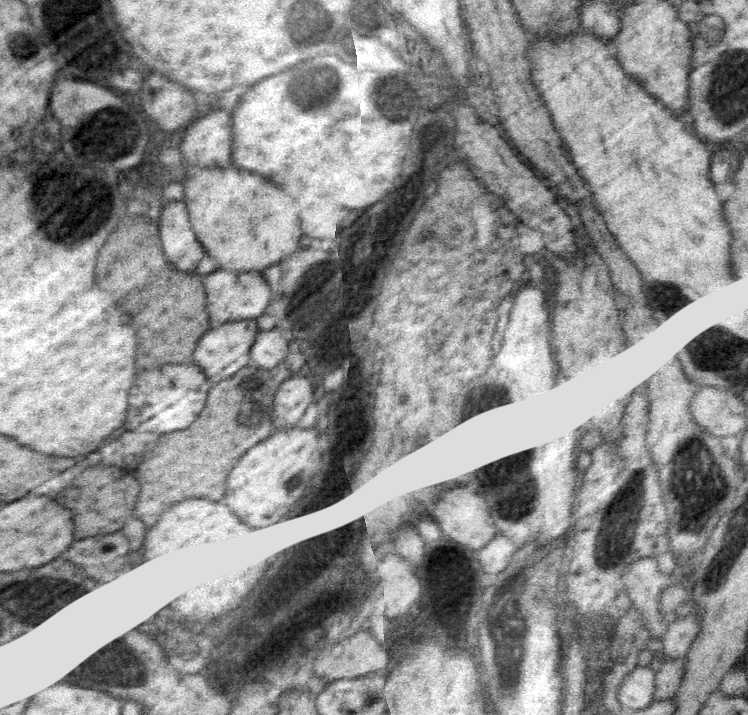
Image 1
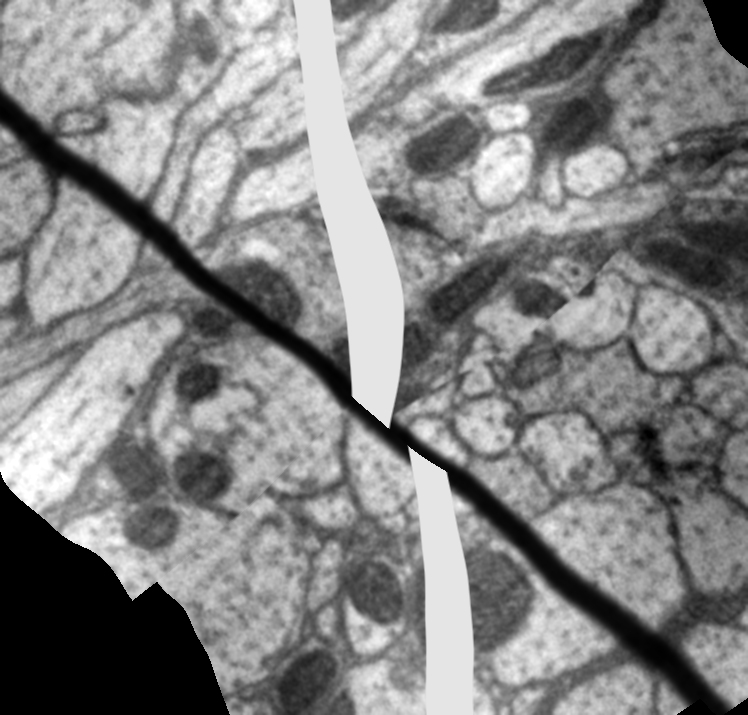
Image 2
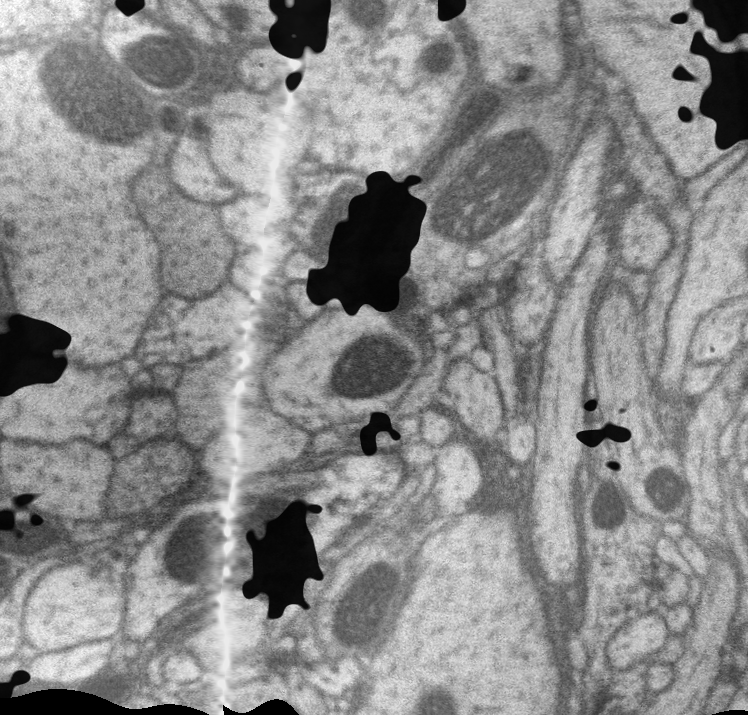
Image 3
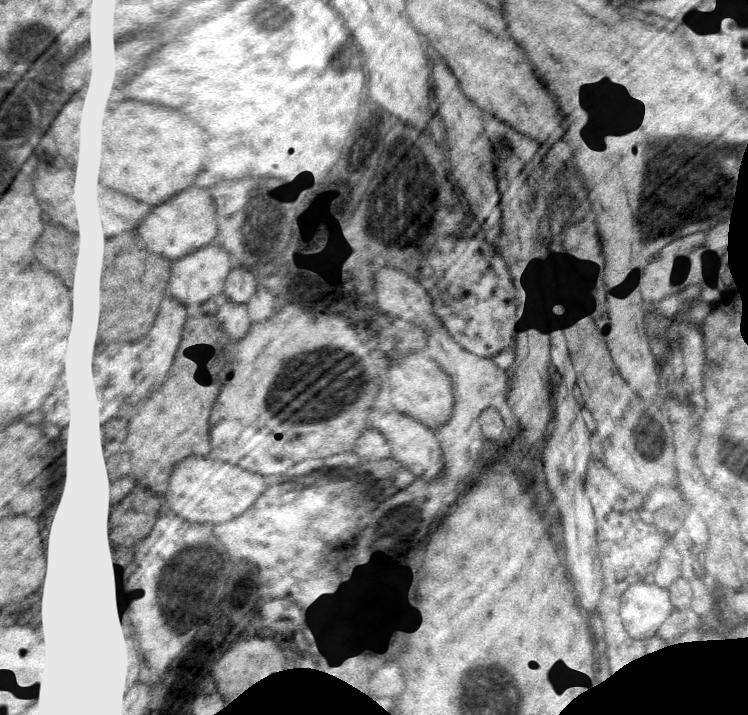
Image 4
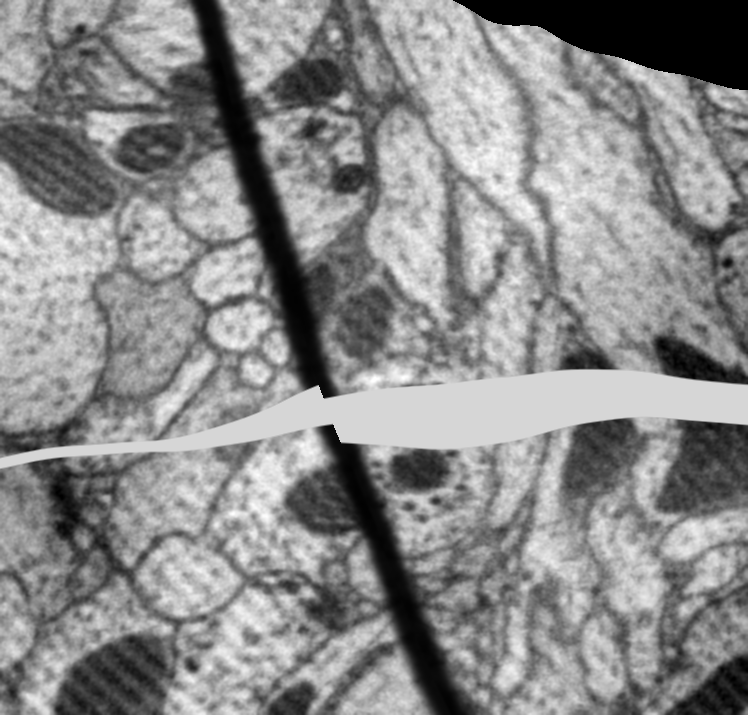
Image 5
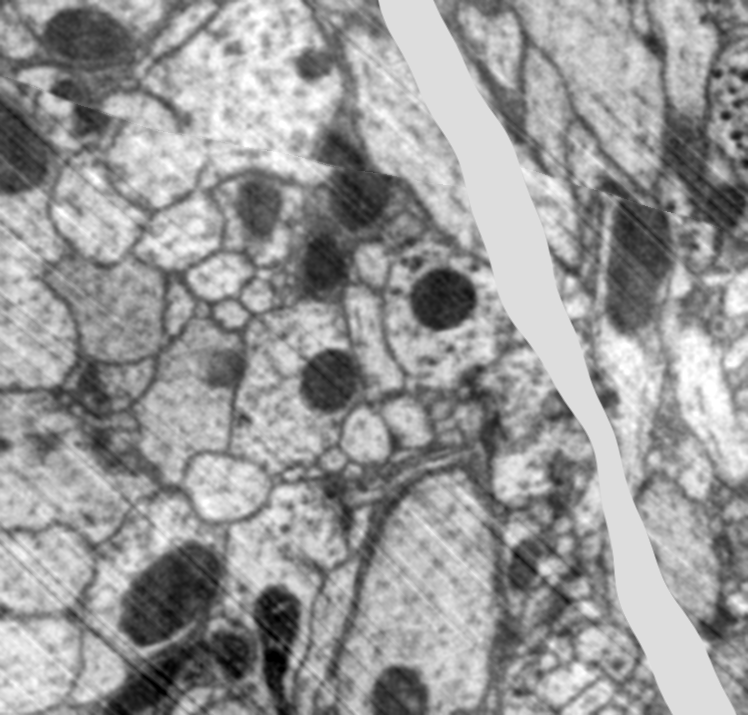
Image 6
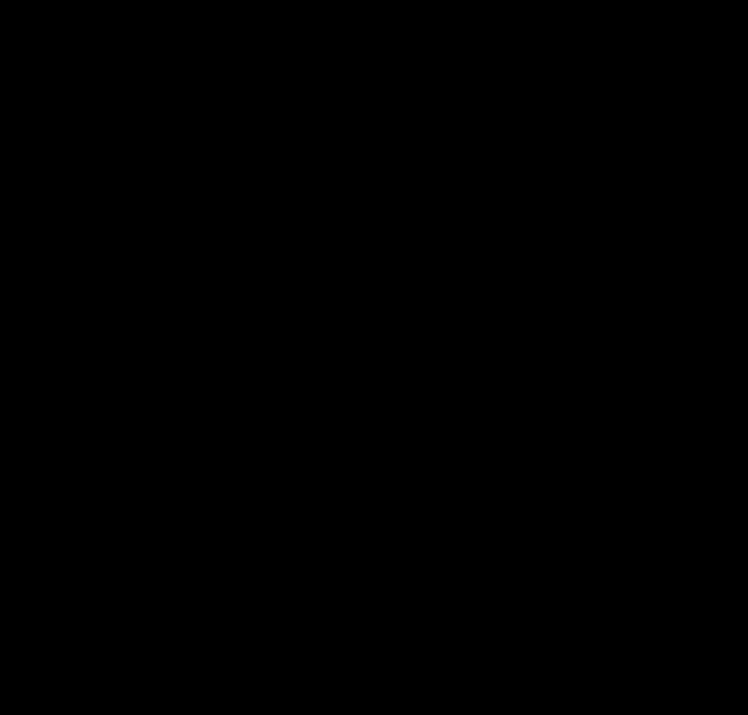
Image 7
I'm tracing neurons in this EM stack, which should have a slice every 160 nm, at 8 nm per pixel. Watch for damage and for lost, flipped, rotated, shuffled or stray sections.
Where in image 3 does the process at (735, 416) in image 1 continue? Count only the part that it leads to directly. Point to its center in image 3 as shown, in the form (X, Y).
(716, 336)

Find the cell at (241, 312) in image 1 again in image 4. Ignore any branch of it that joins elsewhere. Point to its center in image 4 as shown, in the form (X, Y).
(172, 231)

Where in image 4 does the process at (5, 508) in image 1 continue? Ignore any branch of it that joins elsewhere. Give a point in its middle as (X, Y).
(4, 563)

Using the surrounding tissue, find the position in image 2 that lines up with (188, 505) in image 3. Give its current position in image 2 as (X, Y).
(731, 348)

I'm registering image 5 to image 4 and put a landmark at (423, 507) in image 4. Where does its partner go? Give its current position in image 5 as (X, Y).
(354, 651)

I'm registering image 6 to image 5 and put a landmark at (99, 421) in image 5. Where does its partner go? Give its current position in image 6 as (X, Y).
(101, 378)

